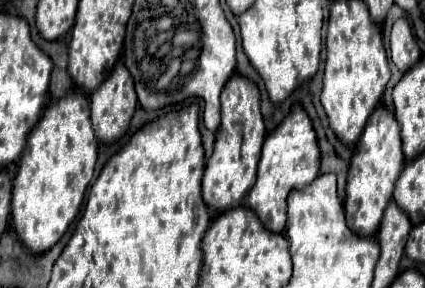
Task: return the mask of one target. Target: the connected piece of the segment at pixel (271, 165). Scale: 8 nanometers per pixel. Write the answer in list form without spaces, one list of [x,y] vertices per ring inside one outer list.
[[[295,103],[287,117],[267,135],[263,143],[261,161],[257,167],[257,181],[247,195],[247,205],[259,215],[259,219],[271,227],[271,231],[281,233],[287,221],[287,193],[291,189],[305,189],[315,181],[321,171],[321,149],[313,123],[301,103]]]

